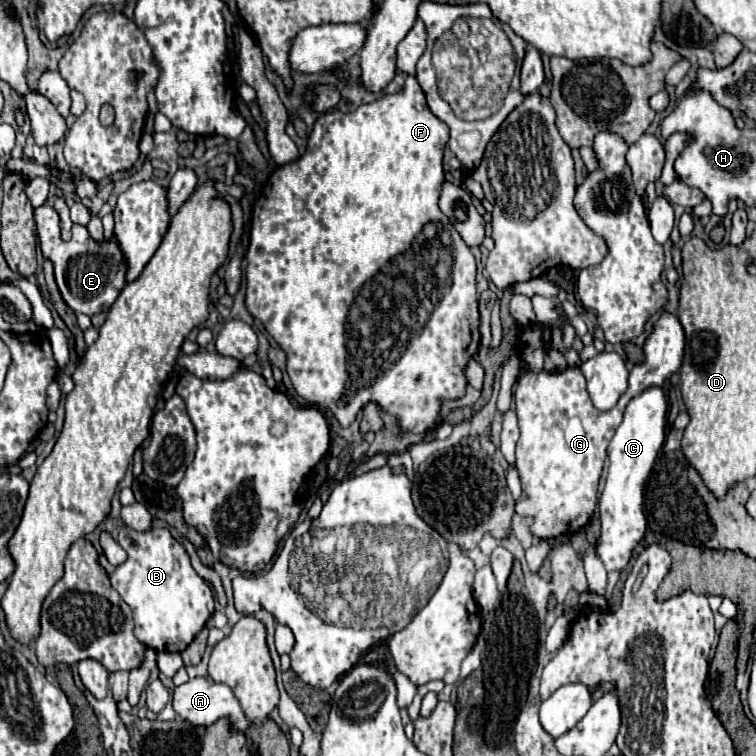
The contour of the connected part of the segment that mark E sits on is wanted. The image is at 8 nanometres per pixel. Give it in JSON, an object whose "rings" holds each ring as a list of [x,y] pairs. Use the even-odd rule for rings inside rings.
{"rings":[[[44,204],[38,210],[34,210],[36,216],[36,232],[40,238],[40,248],[44,258],[50,258],[54,262],[54,274],[58,288],[62,292],[64,302],[78,314],[94,316],[100,312],[108,312],[108,308],[116,302],[118,294],[126,286],[126,258],[122,254],[122,268],[120,268],[120,246],[116,238],[96,242],[86,226],[76,224],[76,232],[68,242],[62,242],[60,238],[60,226],[58,226],[58,214],[52,206]]]}

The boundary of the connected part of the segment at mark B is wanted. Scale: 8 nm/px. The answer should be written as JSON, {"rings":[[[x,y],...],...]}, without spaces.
{"rings":[[[128,526],[120,528],[118,544],[128,552],[128,560],[110,574],[110,582],[134,612],[134,626],[138,640],[156,652],[186,650],[186,646],[194,640],[194,636],[204,628],[204,624],[212,616],[214,596],[208,584],[192,568],[184,546],[178,540],[174,540],[174,536],[166,528],[150,528],[148,532],[136,532]]]}

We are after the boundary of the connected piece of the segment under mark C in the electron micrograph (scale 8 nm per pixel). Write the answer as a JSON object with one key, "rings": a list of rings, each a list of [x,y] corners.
{"rings":[[[652,386],[644,390],[636,398],[632,398],[624,410],[624,420],[618,426],[610,446],[608,446],[608,478],[600,498],[600,522],[602,534],[598,540],[598,556],[602,558],[606,570],[622,570],[630,558],[634,548],[644,536],[646,518],[642,512],[644,502],[644,482],[654,466],[654,460],[664,444],[666,436],[666,410],[668,402],[662,388]]]}

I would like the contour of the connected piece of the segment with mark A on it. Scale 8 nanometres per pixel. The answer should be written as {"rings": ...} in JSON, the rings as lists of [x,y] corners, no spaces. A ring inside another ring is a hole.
{"rings":[[[192,678],[190,682],[178,686],[174,692],[174,710],[178,712],[178,716],[182,720],[190,722],[192,726],[210,726],[218,718],[226,718],[230,722],[230,732],[246,734],[246,730],[250,726],[234,692],[226,684],[216,684],[210,678]]]}

